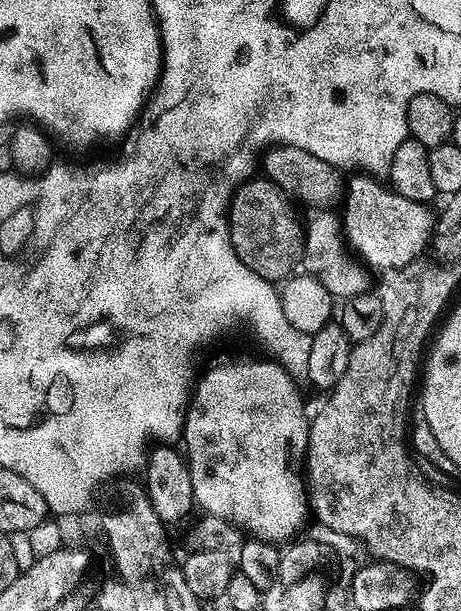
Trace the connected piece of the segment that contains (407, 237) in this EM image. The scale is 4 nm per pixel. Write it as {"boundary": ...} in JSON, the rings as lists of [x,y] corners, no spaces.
{"boundary":[[[353,175],[357,177],[348,178],[347,192],[344,194],[345,213],[343,212],[344,238],[348,246],[361,255],[360,260],[366,266],[373,269],[389,269],[396,271],[405,268],[412,261],[418,260],[422,256],[424,249],[428,250],[431,245],[431,238],[435,232],[435,213],[429,210],[428,204],[412,201],[406,197],[401,197],[393,192],[392,188],[381,189],[382,182],[378,178],[368,175]]]}

